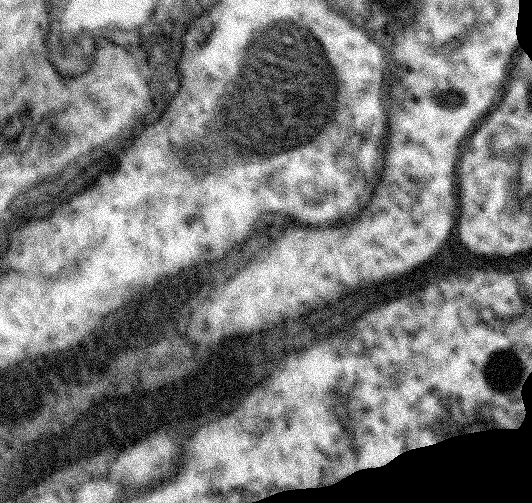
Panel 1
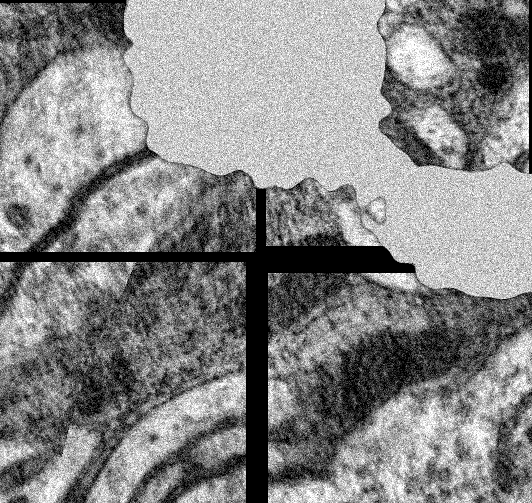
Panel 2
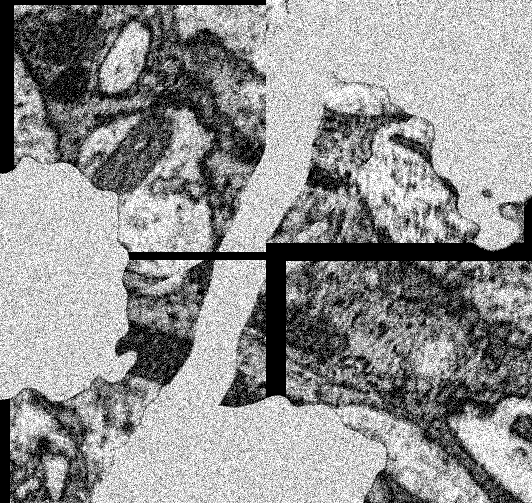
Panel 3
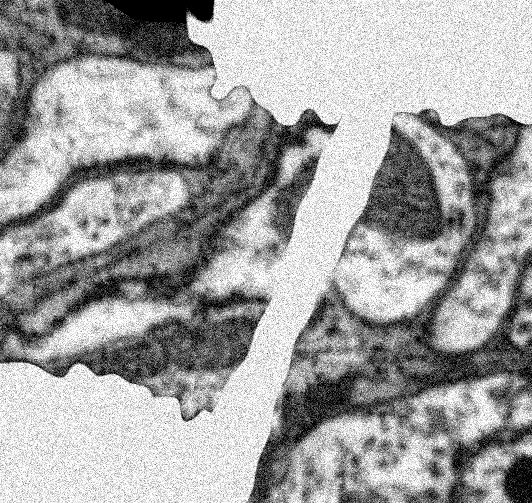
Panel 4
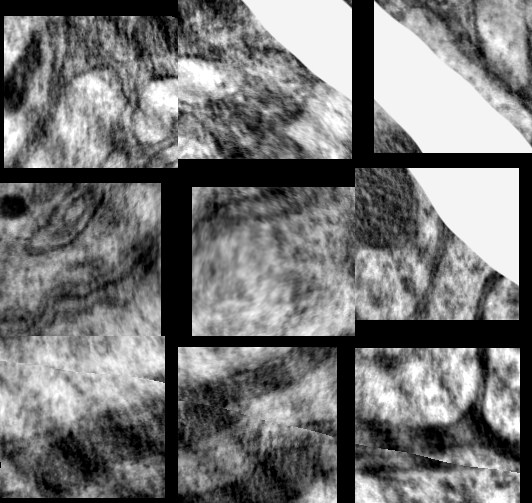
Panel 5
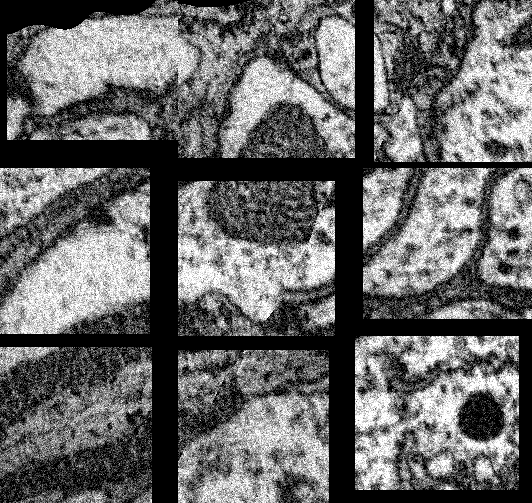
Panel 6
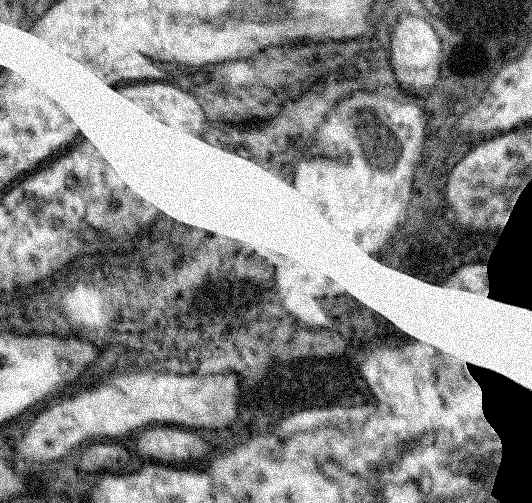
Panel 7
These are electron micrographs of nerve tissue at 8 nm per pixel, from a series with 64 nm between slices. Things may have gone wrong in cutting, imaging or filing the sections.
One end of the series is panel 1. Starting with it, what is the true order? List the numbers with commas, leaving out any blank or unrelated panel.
1, 5, 6, 4, 2, 3, 7

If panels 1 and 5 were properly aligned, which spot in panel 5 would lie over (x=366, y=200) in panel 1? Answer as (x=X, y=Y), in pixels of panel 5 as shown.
(x=410, y=311)

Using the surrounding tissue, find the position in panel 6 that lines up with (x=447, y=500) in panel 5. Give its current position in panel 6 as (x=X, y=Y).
(x=368, y=369)

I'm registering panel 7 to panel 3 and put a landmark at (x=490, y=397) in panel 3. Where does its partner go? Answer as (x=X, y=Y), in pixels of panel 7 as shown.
(x=25, y=340)

